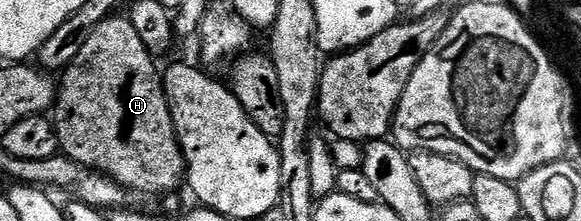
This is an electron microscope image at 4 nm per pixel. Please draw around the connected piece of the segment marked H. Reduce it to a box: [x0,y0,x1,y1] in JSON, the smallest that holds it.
[54,17,186,194]

